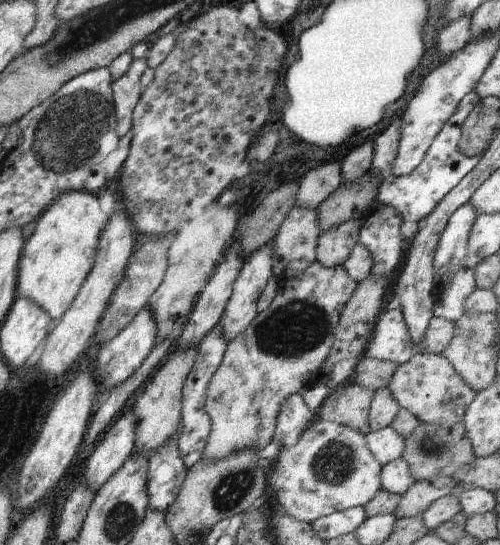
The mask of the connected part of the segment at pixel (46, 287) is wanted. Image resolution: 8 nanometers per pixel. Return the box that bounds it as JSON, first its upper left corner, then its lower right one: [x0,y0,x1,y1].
[17,191,107,319]

